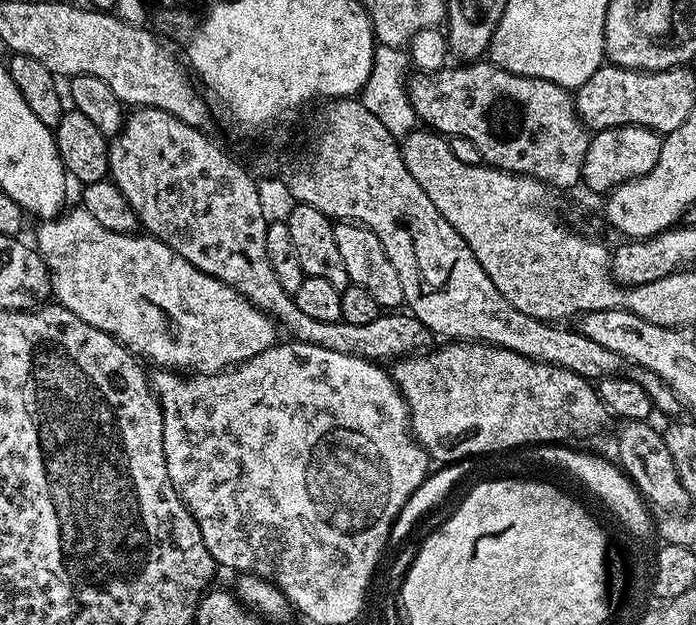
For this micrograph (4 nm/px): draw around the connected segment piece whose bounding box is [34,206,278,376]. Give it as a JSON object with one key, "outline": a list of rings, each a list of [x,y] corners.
{"outline":[[[76,206],[73,212],[71,210],[65,211],[50,220],[40,220],[37,225],[34,247],[44,259],[44,264],[48,267],[48,273],[52,276],[52,289],[59,304],[66,310],[78,314],[78,318],[82,318],[82,322],[90,322],[90,326],[108,332],[137,357],[143,358],[145,361],[153,360],[157,369],[205,376],[206,374],[222,372],[226,368],[234,367],[235,364],[246,362],[250,358],[254,358],[254,354],[262,354],[262,350],[266,350],[277,343],[278,336],[276,336],[276,332],[278,333],[278,328],[271,316],[258,311],[242,294],[238,294],[230,286],[223,284],[221,280],[215,280],[210,274],[198,270],[193,264],[186,262],[186,258],[182,258],[177,252],[170,250],[170,246],[166,246],[160,240],[154,239],[153,236],[106,230],[106,226],[98,226],[98,221],[83,206]]]}

